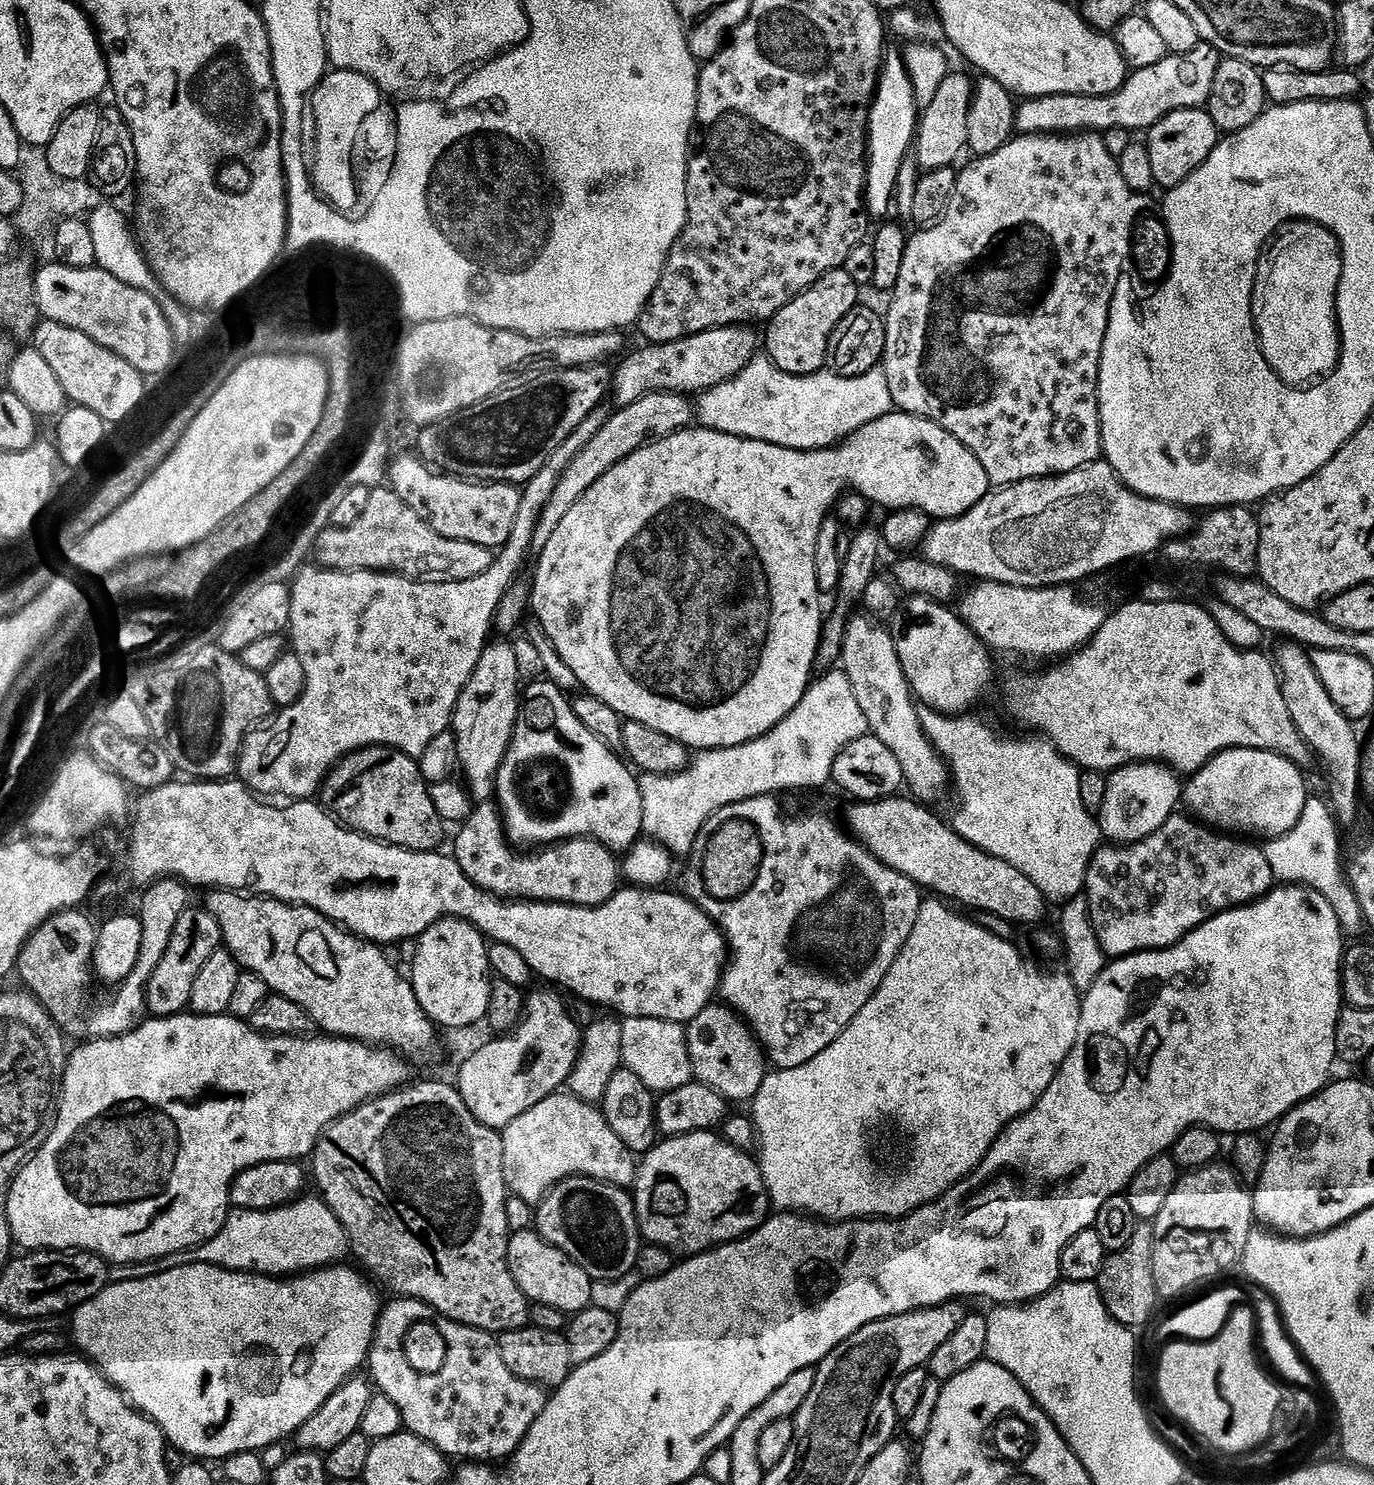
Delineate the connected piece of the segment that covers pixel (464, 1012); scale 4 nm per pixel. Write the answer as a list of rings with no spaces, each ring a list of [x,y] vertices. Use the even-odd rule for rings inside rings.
[[[439,920],[423,932],[415,941],[416,953],[412,956],[412,974],[410,981],[414,994],[422,1010],[434,1025],[444,1030],[473,1025],[487,1014],[490,1004],[490,992],[494,979],[493,971],[488,963],[489,941],[470,922],[465,920]]]

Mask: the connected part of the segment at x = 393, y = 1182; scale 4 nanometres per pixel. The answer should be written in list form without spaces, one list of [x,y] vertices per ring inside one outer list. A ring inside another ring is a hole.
[[[428,1080],[425,1084],[409,1083],[407,1086],[394,1091],[385,1092],[374,1100],[367,1100],[352,1112],[332,1121],[324,1133],[318,1138],[313,1150],[310,1163],[311,1175],[316,1175],[316,1184],[319,1195],[334,1210],[334,1214],[342,1222],[348,1235],[351,1255],[357,1256],[363,1267],[369,1273],[373,1272],[386,1287],[400,1298],[420,1300],[429,1304],[435,1312],[441,1312],[459,1324],[477,1328],[483,1332],[501,1334],[508,1331],[517,1331],[529,1327],[530,1301],[518,1286],[514,1274],[508,1269],[508,1242],[510,1227],[508,1228],[508,1200],[510,1193],[508,1183],[504,1181],[504,1138],[495,1128],[482,1126],[470,1110],[466,1110],[466,1102],[462,1102],[459,1087],[448,1084],[439,1084],[436,1080]]]

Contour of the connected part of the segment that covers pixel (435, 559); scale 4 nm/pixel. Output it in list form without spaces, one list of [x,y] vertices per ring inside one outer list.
[[[377,486],[371,489],[370,500],[366,505],[366,510],[364,510],[362,516],[353,525],[346,526],[345,528],[329,526],[321,533],[320,537],[316,540],[314,556],[321,560],[317,561],[323,567],[335,568],[338,572],[362,572],[365,570],[370,572],[387,572],[391,570],[401,576],[423,578],[430,582],[466,582],[470,578],[478,578],[478,574],[486,574],[490,570],[494,559],[494,552],[493,549],[487,548],[486,546],[477,546],[475,542],[458,542],[450,538],[442,538],[442,534],[438,534],[438,530],[434,530],[422,518],[418,518],[418,514],[414,514],[414,510],[410,510],[410,506],[406,506],[406,502],[402,502],[402,498],[398,498],[398,494],[394,494],[391,487]]]

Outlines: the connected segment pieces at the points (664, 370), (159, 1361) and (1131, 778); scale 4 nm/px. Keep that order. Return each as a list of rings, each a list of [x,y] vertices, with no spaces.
[[[735,324],[729,328],[699,332],[678,342],[648,344],[637,352],[629,351],[619,361],[621,364],[615,365],[610,389],[611,399],[616,399],[615,403],[623,406],[638,402],[651,392],[699,394],[710,390],[737,376],[758,355],[758,336],[752,332],[755,331],[751,327]]]
[[[191,1264],[190,1266],[182,1266],[175,1268],[169,1272],[159,1272],[145,1280],[127,1280],[126,1282],[118,1282],[117,1284],[109,1283],[108,1287],[104,1288],[94,1298],[90,1298],[90,1302],[81,1304],[79,1308],[71,1313],[72,1319],[72,1336],[76,1339],[76,1344],[81,1353],[93,1364],[99,1368],[102,1375],[107,1378],[112,1385],[120,1389],[125,1396],[128,1397],[128,1403],[133,1408],[141,1411],[144,1415],[152,1419],[160,1429],[164,1432],[165,1441],[169,1445],[172,1444],[180,1452],[185,1452],[185,1457],[191,1458],[196,1462],[223,1462],[229,1460],[234,1454],[242,1454],[243,1452],[263,1453],[263,1448],[268,1448],[271,1444],[276,1444],[279,1440],[295,1437],[296,1431],[312,1417],[312,1415],[321,1408],[323,1404],[334,1394],[334,1390],[338,1390],[338,1386],[342,1386],[344,1381],[357,1375],[365,1367],[368,1359],[368,1352],[372,1348],[372,1336],[376,1332],[376,1321],[380,1319],[382,1311],[382,1300],[376,1297],[376,1292],[370,1285],[364,1281],[365,1273],[363,1271],[355,1272],[352,1268],[344,1268],[345,1266],[329,1266],[326,1268],[317,1268],[315,1272],[306,1272],[297,1274],[291,1278],[277,1278],[275,1276],[258,1276],[255,1272],[231,1272],[225,1268],[218,1266],[210,1266],[209,1264]]]
[[[1159,762],[1127,764],[1125,768],[1118,768],[1107,773],[1105,780],[1108,781],[1104,784],[1104,801],[1100,804],[1098,823],[1101,837],[1116,846],[1137,844],[1139,840],[1145,840],[1150,834],[1154,834],[1154,830],[1161,828],[1174,815],[1182,800],[1181,777],[1168,765]]]

